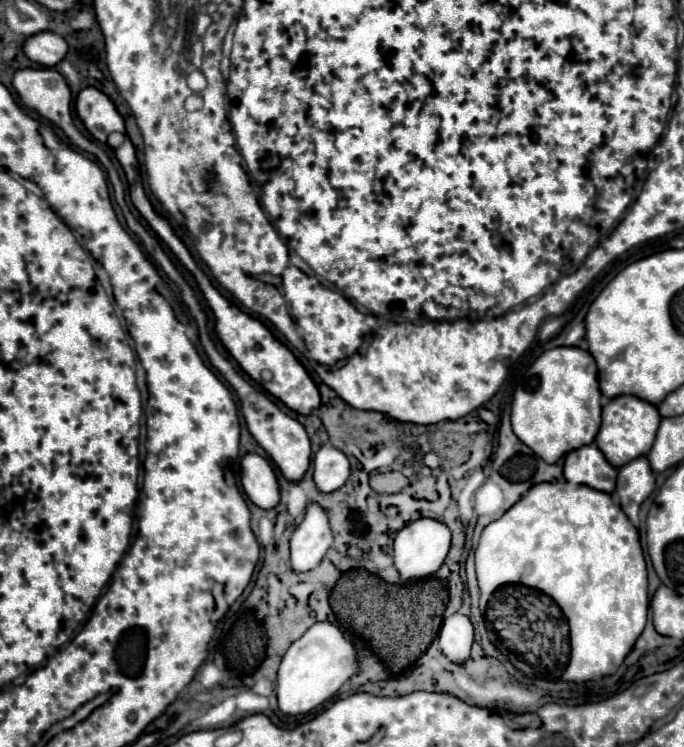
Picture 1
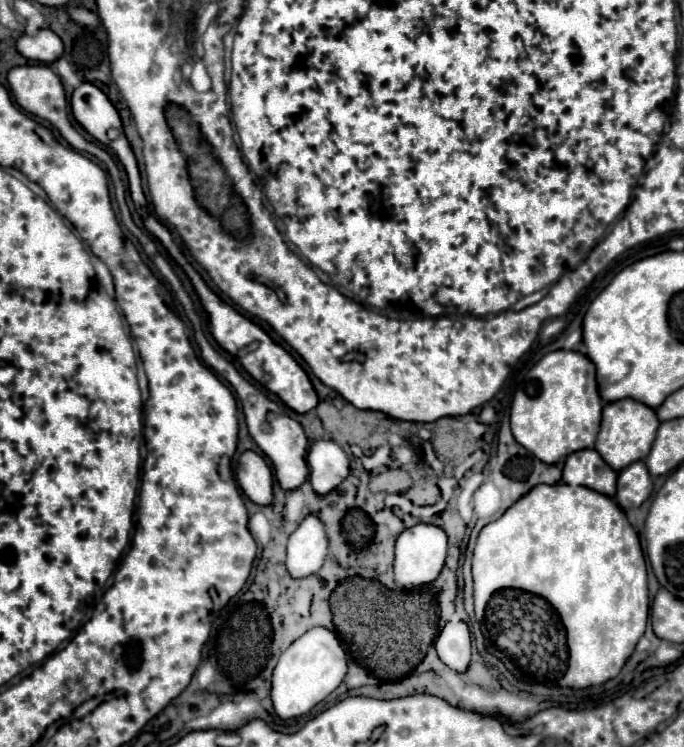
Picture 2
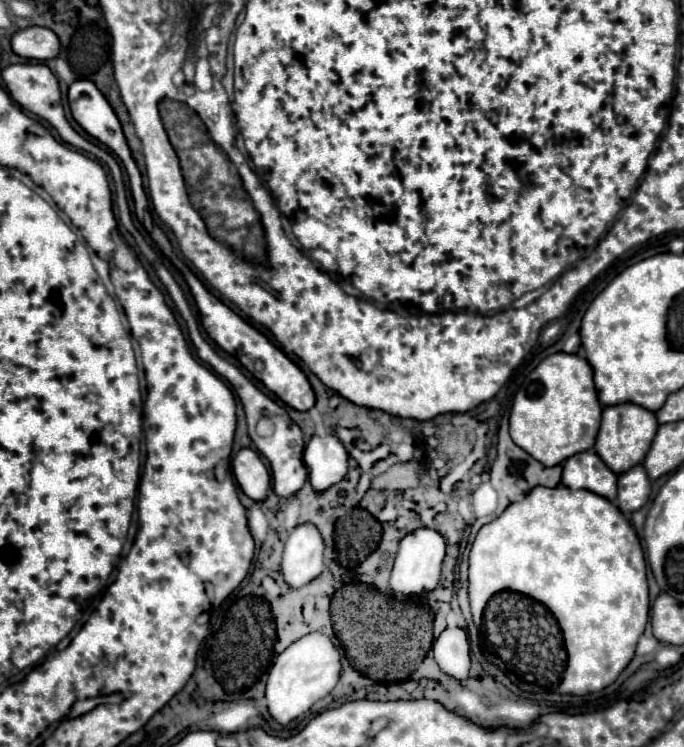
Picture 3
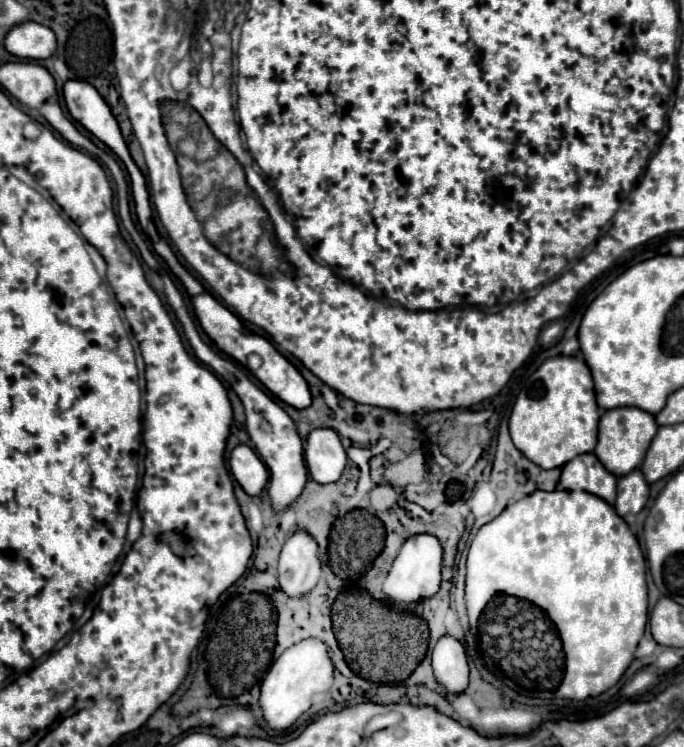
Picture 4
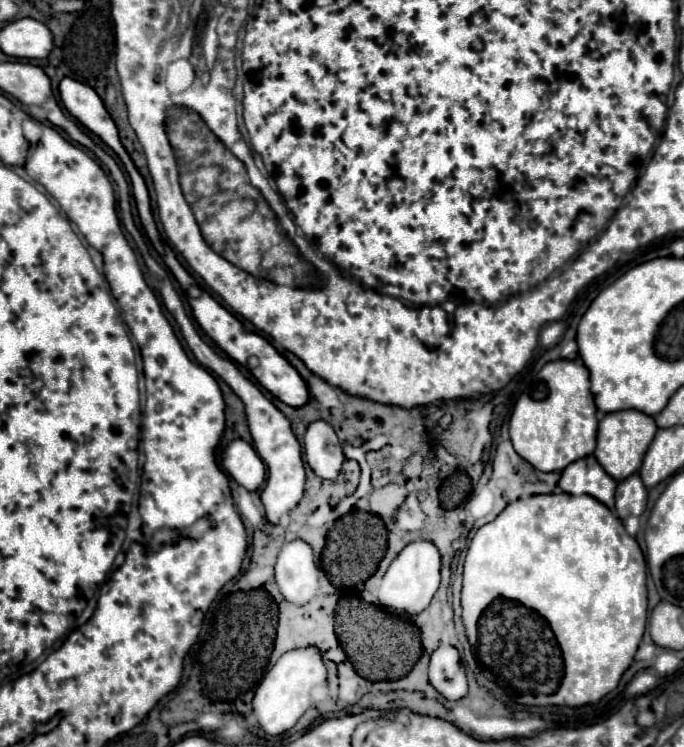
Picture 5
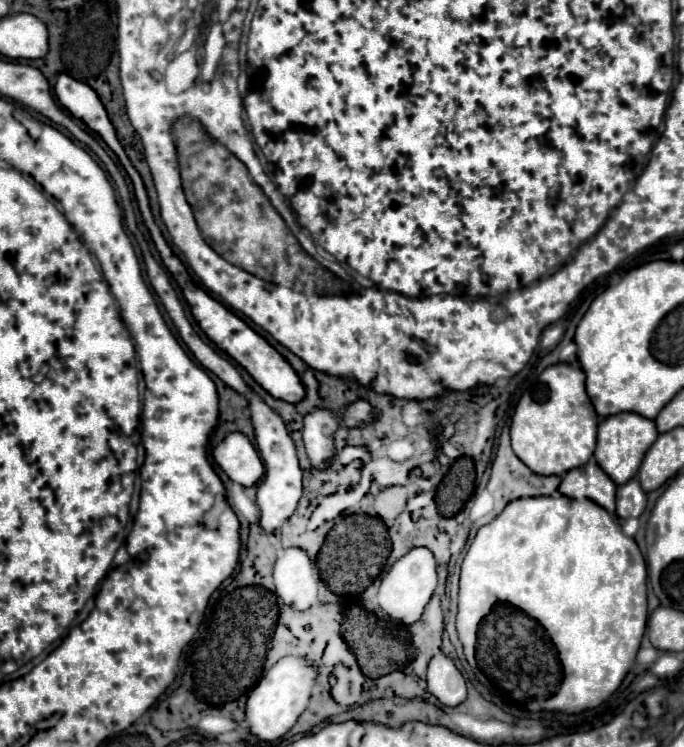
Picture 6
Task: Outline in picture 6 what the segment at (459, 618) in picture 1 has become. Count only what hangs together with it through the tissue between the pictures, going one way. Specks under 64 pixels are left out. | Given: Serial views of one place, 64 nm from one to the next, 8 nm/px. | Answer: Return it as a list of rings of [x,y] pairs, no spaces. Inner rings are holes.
[[[446,654],[432,658],[428,666],[428,690],[438,698],[440,704],[450,708],[466,700],[466,682]]]

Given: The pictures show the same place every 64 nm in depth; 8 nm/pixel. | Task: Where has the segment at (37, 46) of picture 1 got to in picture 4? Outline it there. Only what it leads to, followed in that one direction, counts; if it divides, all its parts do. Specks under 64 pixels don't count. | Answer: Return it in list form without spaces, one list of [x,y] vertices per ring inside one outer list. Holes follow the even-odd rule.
[[[22,22],[8,30],[4,36],[4,48],[18,58],[44,60],[56,50],[56,36],[48,26],[38,22]]]

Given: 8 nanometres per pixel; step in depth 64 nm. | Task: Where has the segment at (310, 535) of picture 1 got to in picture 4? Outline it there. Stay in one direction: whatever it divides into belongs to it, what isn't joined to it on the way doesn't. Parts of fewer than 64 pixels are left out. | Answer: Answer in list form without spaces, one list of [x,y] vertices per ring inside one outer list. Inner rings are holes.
[[[294,532],[278,560],[278,582],[290,598],[308,596],[318,584],[322,564],[318,560],[318,544],[308,532]]]

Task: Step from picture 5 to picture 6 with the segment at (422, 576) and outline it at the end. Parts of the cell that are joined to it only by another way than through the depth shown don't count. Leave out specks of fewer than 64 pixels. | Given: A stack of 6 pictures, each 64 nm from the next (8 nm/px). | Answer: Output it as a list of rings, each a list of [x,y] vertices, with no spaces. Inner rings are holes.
[[[414,548],[406,556],[402,556],[382,578],[382,586],[378,592],[378,602],[382,614],[398,626],[412,626],[420,620],[428,600],[436,588],[436,560],[428,548]]]

